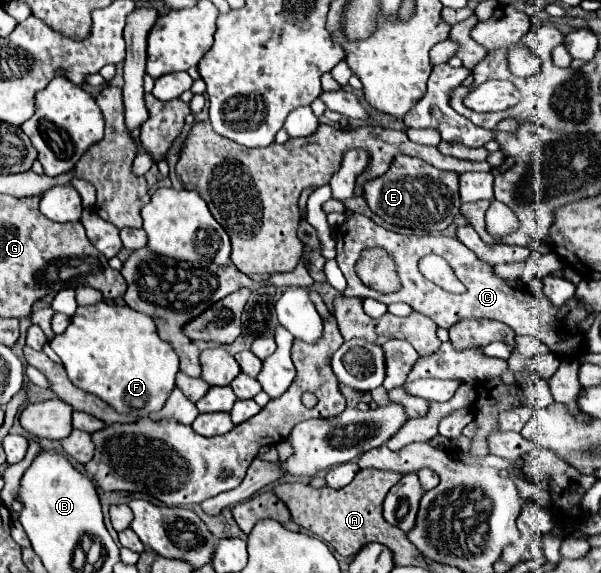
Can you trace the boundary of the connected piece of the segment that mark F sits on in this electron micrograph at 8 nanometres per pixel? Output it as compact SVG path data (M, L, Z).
M106 302L80 306L70 326L50 346L60 356L74 386L96 394L124 416L146 418L150 412L162 410L174 390L174 376L178 372L176 352L160 340L150 316L128 306Z

